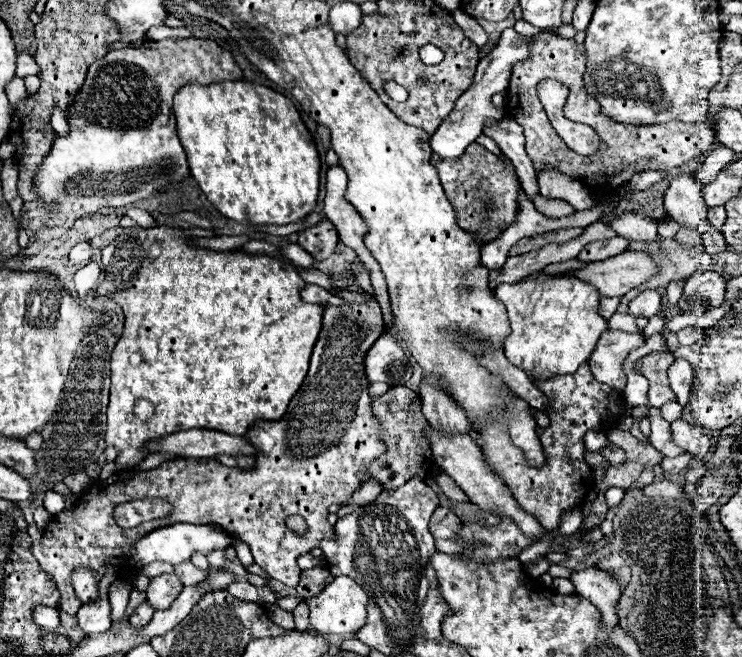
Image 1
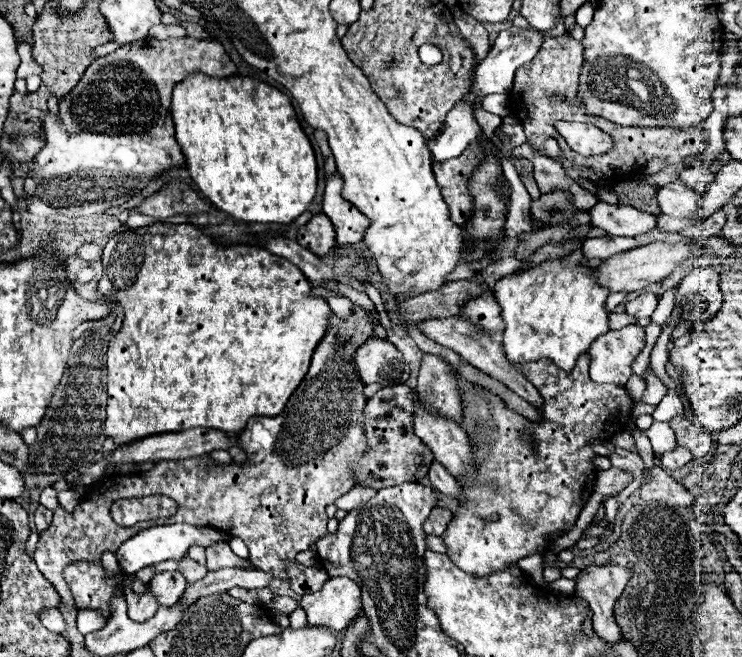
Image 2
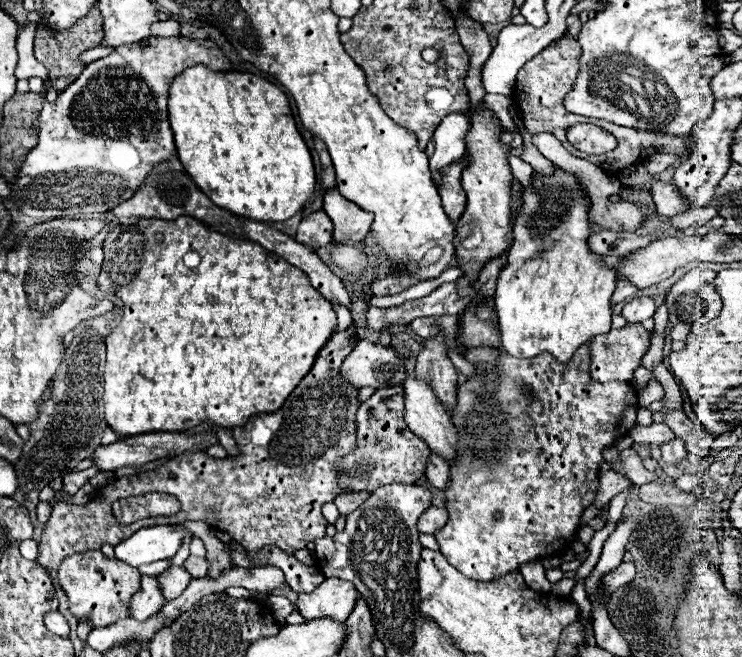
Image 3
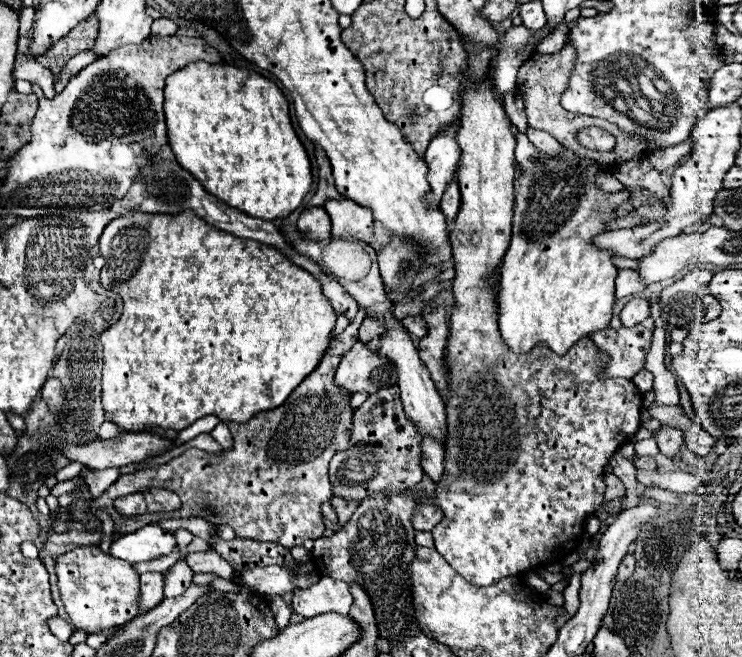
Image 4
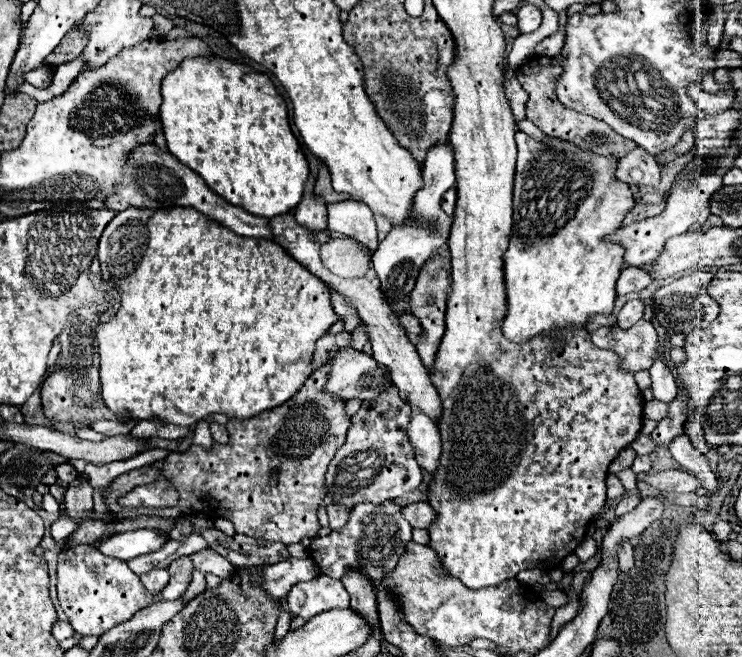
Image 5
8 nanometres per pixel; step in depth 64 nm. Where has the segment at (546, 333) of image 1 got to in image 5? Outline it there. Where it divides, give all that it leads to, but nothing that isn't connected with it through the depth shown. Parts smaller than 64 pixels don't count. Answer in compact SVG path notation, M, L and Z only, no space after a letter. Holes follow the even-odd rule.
M516 132L518 164L514 176L514 226L510 246L504 254L504 278L508 294L508 314L504 318L504 336L514 342L550 330L552 326L588 326L590 314L610 314L616 300L616 280L624 264L624 246L604 240L622 228L624 216L634 208L634 196L628 184L616 178L618 158L600 156L578 146L546 136L544 142Z

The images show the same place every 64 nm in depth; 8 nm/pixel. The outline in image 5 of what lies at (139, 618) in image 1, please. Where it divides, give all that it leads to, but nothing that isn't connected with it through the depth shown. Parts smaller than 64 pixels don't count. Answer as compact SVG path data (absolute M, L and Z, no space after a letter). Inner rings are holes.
M156 568L156 570L150 570L148 574L142 574L140 580L148 588L148 592L158 592L160 588L164 588L168 584L170 574L166 568Z

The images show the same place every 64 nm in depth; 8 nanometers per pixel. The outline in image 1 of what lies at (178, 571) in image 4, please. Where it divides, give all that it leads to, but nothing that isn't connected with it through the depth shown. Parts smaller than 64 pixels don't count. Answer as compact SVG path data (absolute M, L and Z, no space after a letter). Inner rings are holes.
M160 574L160 576L152 578L152 582L146 590L146 600L156 610L166 610L178 598L182 588L184 586L176 574Z

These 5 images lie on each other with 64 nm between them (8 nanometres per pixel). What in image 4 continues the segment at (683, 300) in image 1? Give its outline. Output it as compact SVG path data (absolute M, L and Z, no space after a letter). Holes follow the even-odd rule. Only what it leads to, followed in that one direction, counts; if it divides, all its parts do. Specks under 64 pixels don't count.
M696 268L660 292L662 320L670 328L692 328L720 316L720 302L708 294L712 270Z

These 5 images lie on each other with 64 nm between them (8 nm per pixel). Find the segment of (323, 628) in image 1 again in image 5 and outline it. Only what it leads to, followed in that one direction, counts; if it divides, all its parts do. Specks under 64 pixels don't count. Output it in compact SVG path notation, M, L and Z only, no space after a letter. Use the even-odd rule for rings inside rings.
M322 574L320 578L294 584L286 596L286 602L292 616L310 620L324 610L348 608L350 596L340 580Z

